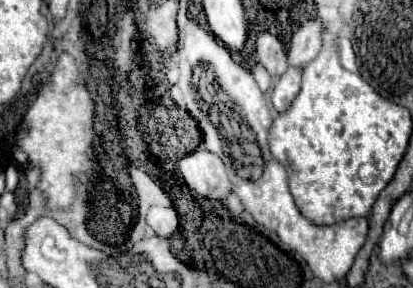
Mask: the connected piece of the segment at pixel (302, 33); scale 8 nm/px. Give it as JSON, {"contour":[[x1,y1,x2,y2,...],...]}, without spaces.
{"contour":[[308,20,292,36,288,64,302,70,308,62,312,62,318,56,320,48,322,48,322,26,318,20]]}

